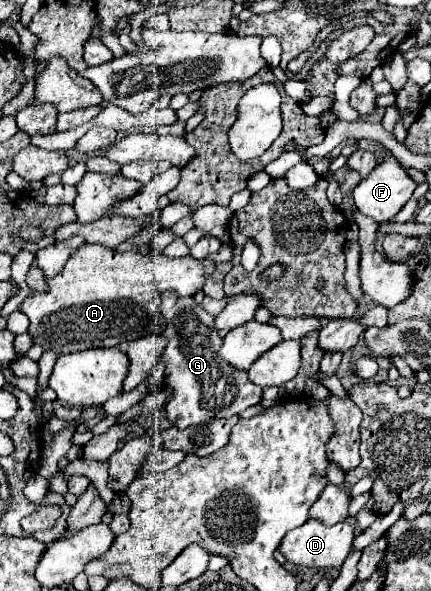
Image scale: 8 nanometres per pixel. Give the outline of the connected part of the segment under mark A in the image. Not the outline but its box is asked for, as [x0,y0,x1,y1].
[19,245,205,353]

